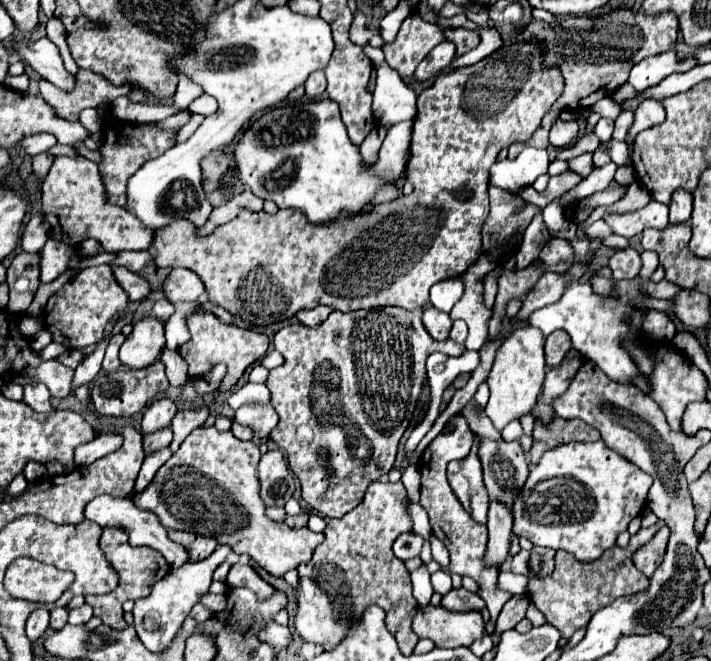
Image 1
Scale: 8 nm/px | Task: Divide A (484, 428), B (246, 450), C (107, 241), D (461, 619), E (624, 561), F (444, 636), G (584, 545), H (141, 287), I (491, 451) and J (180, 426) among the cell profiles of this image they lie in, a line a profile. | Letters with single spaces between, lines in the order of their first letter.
A
B
C
D F
E
G
H
I
J

